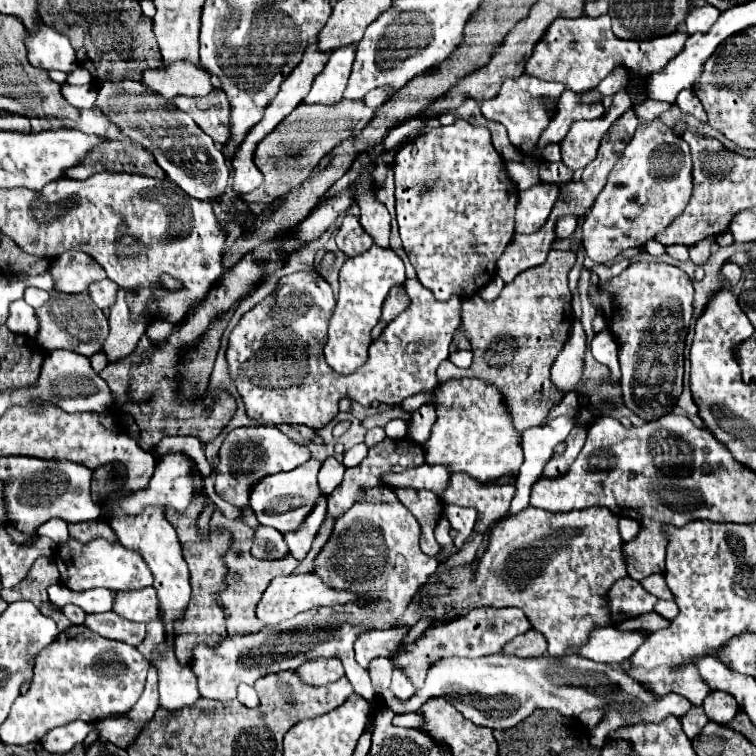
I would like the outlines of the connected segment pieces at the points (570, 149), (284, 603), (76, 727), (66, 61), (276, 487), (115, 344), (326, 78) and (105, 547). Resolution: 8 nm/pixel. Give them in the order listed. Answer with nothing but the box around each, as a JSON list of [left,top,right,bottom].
[[560,91,634,171],[256,573,368,625],[42,721,94,753],[26,21,78,73],[250,459,326,533],[102,291,146,361],[304,45,356,105],[52,537,152,591]]

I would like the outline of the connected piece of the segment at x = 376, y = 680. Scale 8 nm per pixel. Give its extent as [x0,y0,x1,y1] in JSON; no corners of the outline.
[372,657,392,693]

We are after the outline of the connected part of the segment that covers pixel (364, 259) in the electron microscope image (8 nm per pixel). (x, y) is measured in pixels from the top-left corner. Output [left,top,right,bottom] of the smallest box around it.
[324,245,406,375]

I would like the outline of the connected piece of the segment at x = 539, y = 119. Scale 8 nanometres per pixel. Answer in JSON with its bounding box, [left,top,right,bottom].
[480,75,566,163]

